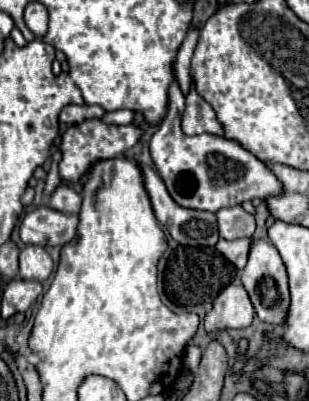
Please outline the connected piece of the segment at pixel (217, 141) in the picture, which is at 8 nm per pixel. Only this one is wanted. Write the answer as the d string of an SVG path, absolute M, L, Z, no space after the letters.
M173 79L169 83L167 115L163 125L151 137L151 157L167 185L167 191L181 207L217 213L223 207L235 207L253 199L279 197L283 193L283 183L277 179L277 175L239 141L221 135L187 137L181 131L183 109L185 95L179 87L179 81Z

